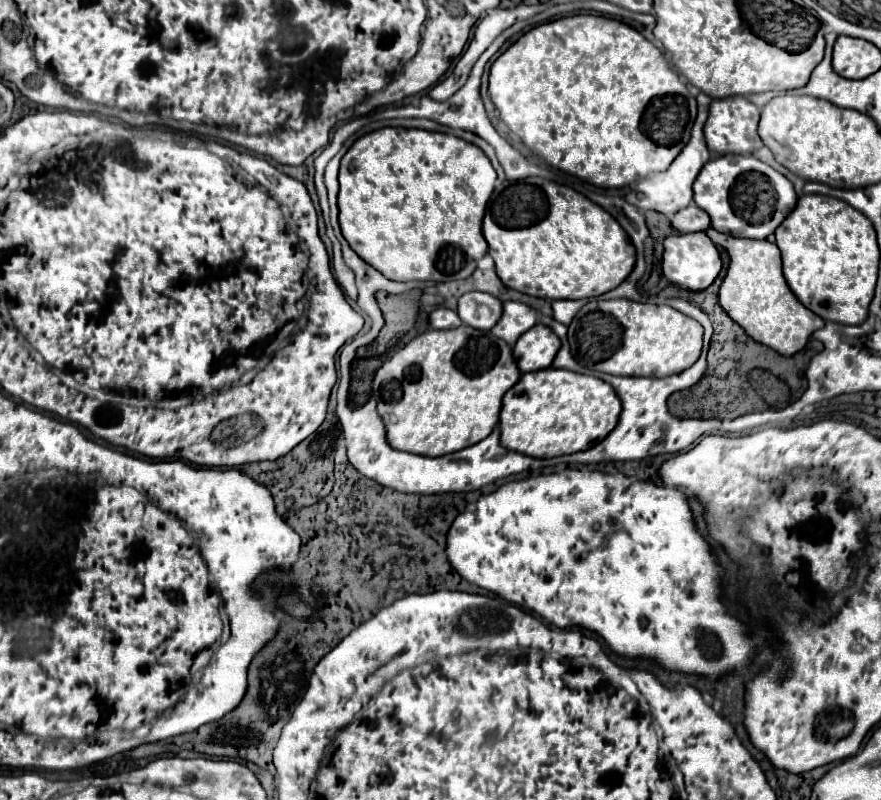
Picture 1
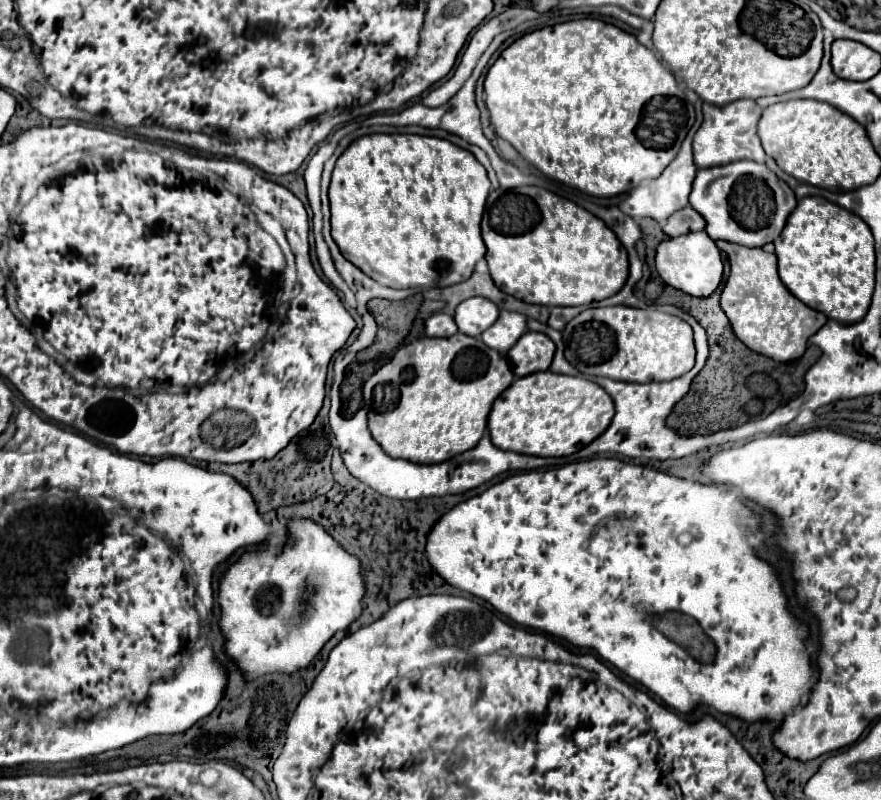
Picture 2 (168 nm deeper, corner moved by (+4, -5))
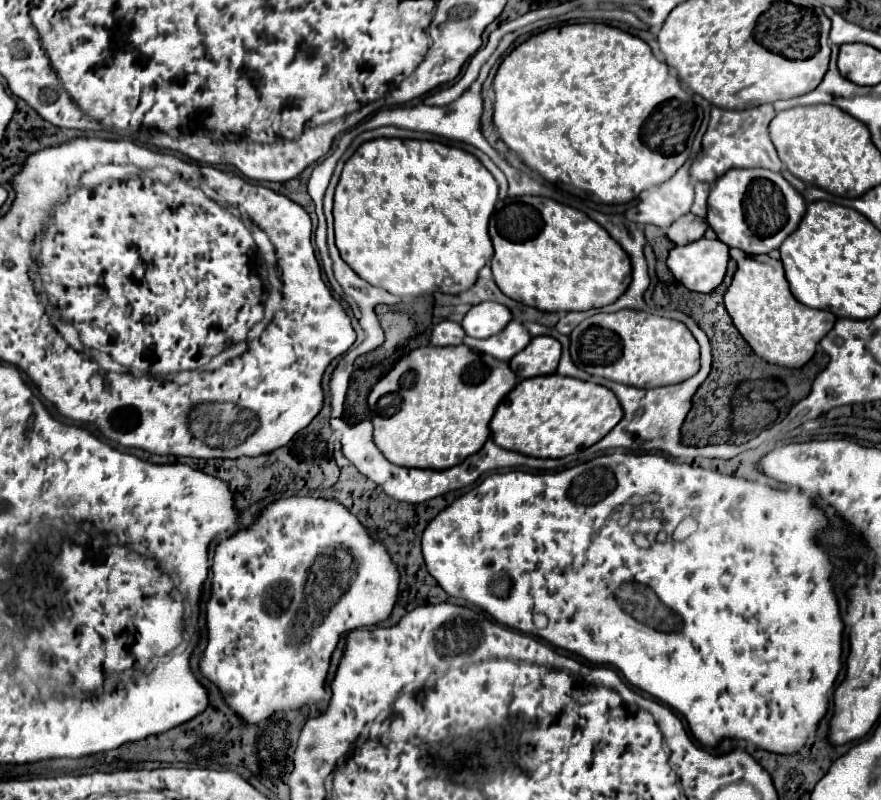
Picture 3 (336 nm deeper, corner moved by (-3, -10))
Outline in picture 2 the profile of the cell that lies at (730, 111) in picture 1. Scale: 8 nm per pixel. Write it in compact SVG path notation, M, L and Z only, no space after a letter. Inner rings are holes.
M741 99L729 105L717 107L703 103L703 123L693 139L693 157L697 169L707 169L715 165L727 165L731 161L751 159L751 161L765 161L765 151L757 135L757 121L761 117L761 107L757 101Z

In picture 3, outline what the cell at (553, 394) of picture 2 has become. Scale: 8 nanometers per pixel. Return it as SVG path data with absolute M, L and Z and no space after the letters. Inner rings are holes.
M560 374L522 380L490 420L492 440L506 450L534 458L564 458L590 448L622 420L622 406L608 388Z

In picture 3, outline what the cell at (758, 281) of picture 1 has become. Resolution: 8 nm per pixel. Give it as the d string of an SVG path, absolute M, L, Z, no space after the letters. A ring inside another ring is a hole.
M730 248L730 256L738 262L738 270L724 294L724 304L734 326L762 360L786 368L802 368L814 356L818 342L834 326L836 316L800 304L790 292L780 260L768 254L744 254L736 248Z

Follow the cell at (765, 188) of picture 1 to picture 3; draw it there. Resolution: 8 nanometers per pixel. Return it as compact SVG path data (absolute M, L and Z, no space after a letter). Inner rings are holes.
M764 168L728 170L710 188L706 220L718 240L730 248L740 248L746 254L768 254L798 228L804 210L804 198L780 174Z

